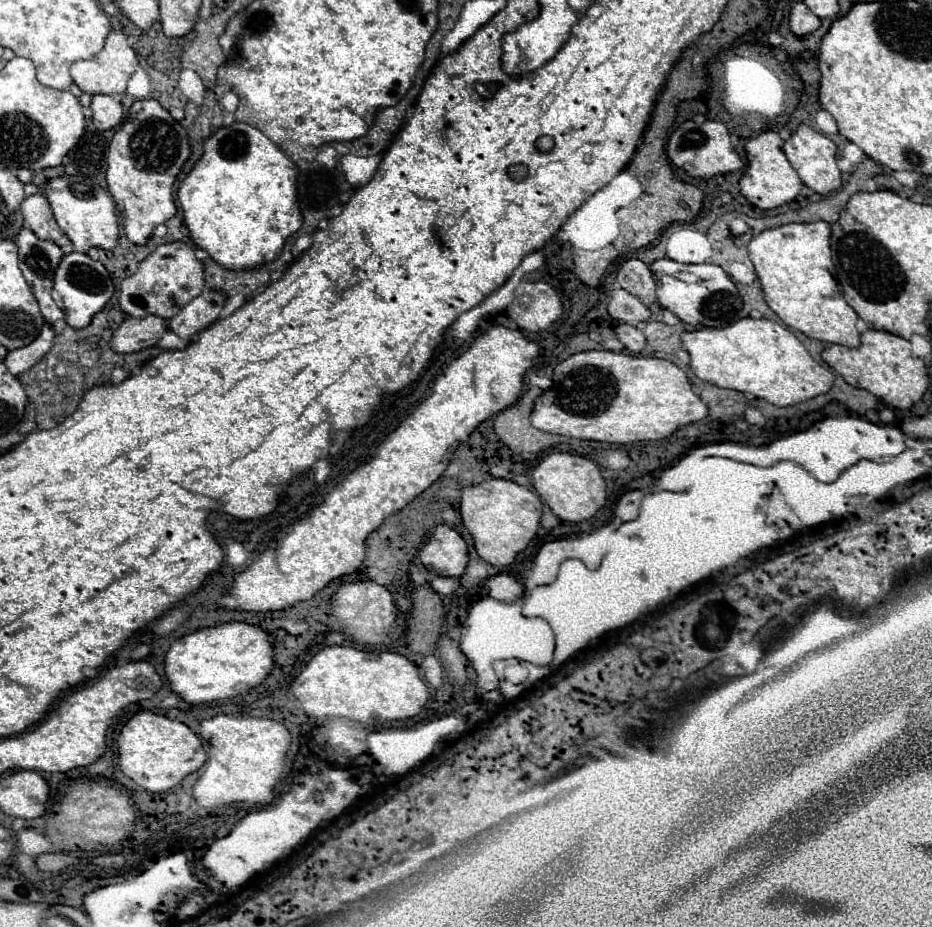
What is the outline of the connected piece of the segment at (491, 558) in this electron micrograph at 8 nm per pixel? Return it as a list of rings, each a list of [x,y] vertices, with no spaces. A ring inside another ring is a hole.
[[[487,480],[477,486],[469,486],[461,494],[461,520],[471,532],[477,554],[493,566],[509,566],[519,552],[527,548],[539,528],[543,514],[541,498],[511,480]]]

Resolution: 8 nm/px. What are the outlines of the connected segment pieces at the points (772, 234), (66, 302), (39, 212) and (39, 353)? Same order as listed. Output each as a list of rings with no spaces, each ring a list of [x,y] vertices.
[[[827,222],[787,224],[761,232],[749,242],[747,248],[757,278],[761,282],[765,302],[787,326],[819,342],[857,348],[861,344],[857,314],[845,302],[841,288],[835,280],[829,238],[831,226]]]
[[[81,252],[67,254],[55,272],[53,296],[61,300],[65,310],[65,322],[73,328],[85,328],[91,322],[93,314],[97,314],[109,302],[113,292],[115,288],[105,266],[101,262],[91,260],[87,254],[81,254]]]
[[[39,192],[33,196],[27,196],[21,202],[21,212],[25,218],[25,224],[43,240],[51,240],[57,246],[67,246],[69,238],[63,234],[63,230],[59,230],[51,206],[47,202],[47,198]]]
[[[45,324],[41,334],[37,336],[37,340],[33,340],[29,346],[7,352],[7,356],[3,360],[7,370],[11,374],[21,374],[23,370],[29,370],[33,364],[37,364],[51,350],[53,338],[55,338],[55,332],[53,332],[51,324]]]

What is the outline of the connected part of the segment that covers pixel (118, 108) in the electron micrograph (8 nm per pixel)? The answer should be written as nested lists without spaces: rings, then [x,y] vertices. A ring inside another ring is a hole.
[[[107,94],[93,96],[91,110],[93,110],[93,124],[99,131],[106,131],[117,126],[123,118],[121,102],[117,102],[113,96],[107,96]]]

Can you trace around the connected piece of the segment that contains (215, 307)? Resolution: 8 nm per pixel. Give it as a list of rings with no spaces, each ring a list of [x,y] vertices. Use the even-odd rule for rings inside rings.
[[[205,288],[199,298],[193,298],[175,318],[169,320],[169,330],[183,340],[193,340],[203,328],[217,320],[225,306],[225,296]]]

